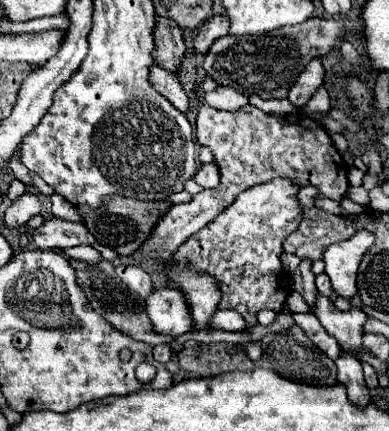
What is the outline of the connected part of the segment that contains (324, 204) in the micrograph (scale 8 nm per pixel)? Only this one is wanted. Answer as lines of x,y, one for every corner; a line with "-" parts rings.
318,194
318,196
314,198
314,204
316,204
316,208
320,208
320,210
324,210
324,212
330,212
330,214
338,214
338,212
340,212
340,204
324,198
322,194

